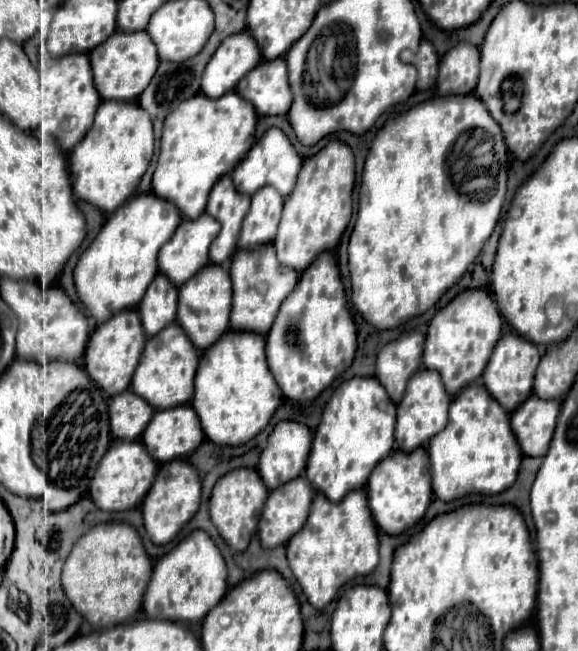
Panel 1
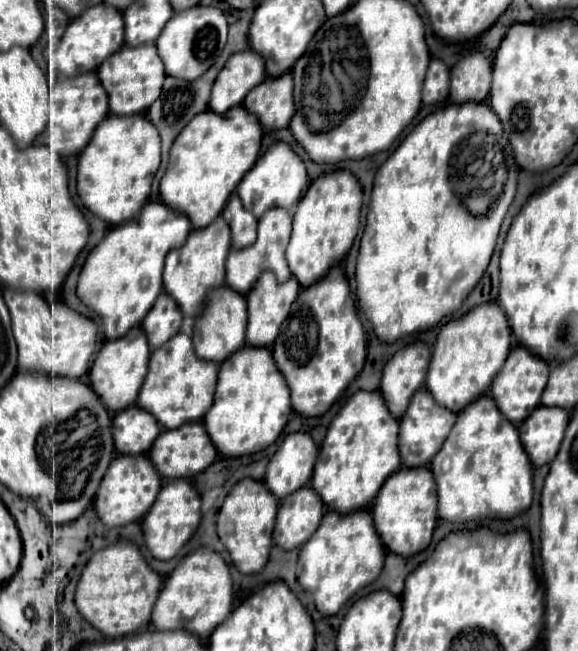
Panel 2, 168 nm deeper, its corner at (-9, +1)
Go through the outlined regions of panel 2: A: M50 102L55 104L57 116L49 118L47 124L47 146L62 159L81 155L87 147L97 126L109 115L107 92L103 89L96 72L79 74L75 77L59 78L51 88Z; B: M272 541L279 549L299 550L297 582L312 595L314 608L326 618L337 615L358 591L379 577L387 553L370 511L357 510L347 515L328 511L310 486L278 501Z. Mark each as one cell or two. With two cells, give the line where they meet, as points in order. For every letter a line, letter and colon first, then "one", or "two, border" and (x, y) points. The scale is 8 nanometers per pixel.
A: one
B: two, border (327, 510), (316, 530), (299, 549)

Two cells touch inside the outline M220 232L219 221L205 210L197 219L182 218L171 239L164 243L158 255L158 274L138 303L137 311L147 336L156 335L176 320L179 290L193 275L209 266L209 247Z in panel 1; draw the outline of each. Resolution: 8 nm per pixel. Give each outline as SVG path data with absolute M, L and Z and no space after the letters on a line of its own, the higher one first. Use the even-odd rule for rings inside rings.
M205 210L197 219L182 218L171 239L164 243L158 255L158 270L167 275L171 283L181 287L189 282L193 275L209 266L209 247L220 232L219 221Z
M158 272L154 277L137 307L147 336L156 335L176 320L179 290L167 275Z

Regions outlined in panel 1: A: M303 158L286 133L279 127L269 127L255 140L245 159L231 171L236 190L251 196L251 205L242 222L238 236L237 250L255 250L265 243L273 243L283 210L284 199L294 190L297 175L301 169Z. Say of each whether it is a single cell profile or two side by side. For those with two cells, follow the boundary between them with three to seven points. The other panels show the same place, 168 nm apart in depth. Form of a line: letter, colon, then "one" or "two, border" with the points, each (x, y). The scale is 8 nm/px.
A: two, border (250, 195), (262, 186), (271, 185), (284, 197)

